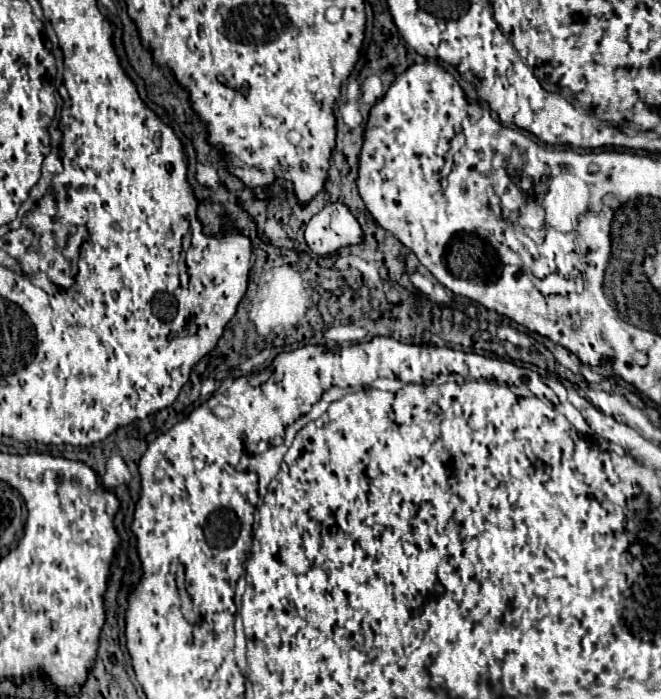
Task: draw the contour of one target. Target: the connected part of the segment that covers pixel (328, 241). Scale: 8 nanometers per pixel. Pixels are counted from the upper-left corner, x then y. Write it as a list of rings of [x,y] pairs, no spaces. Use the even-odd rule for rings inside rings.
[[[326,204],[306,226],[304,238],[308,248],[318,256],[332,256],[340,248],[362,242],[362,228],[348,206]]]

